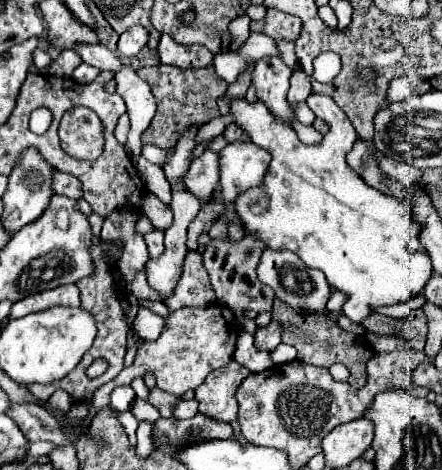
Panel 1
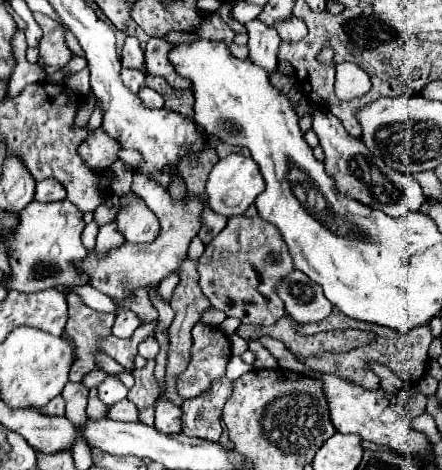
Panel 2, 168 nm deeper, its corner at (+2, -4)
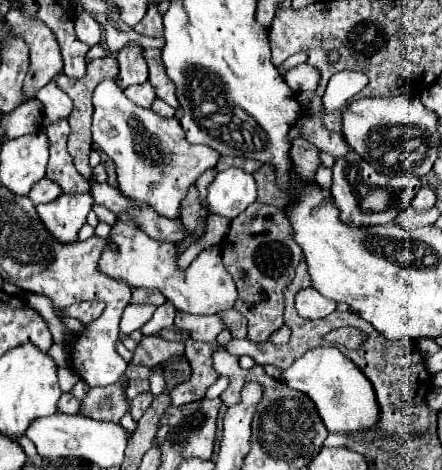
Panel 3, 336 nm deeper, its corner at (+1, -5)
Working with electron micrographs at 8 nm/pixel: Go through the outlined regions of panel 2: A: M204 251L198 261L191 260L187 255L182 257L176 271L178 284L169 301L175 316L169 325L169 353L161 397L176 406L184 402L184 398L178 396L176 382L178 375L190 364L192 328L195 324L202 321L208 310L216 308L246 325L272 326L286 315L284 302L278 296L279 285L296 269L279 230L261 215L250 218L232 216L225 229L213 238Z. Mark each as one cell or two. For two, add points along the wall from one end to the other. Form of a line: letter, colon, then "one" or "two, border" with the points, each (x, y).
A: two, border (198, 261), (196, 270), (199, 276), (200, 290), (212, 307)

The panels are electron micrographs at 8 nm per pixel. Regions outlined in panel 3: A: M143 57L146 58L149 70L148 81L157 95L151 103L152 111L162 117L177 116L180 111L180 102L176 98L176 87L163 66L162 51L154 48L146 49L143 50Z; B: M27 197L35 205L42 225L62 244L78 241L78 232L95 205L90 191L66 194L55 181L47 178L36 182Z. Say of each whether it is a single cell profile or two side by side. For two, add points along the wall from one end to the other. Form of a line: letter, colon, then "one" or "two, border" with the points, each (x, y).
A: two, border (157, 96), (168, 103), (178, 111)
B: two, border (63, 193), (50, 202), (35, 206)

